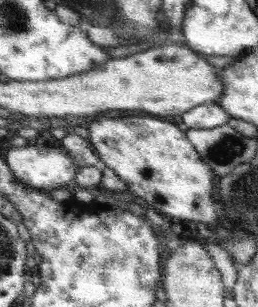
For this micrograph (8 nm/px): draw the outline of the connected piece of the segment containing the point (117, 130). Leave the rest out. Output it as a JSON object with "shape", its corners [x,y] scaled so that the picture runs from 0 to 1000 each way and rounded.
{"shape":[[[585,371],[566,381],[481,384],[376,378],[345,407],[345,427],[353,459],[399,518],[395,534],[438,550],[496,599],[508,629],[539,648],[597,674],[616,694],[663,704],[678,720],[729,717],[787,733],[833,733],[849,700],[841,700],[833,655],[818,642],[826,603],[833,603],[826,596],[829,554],[783,518],[736,450],[717,446],[717,433],[686,407],[647,401],[616,388],[616,378]]]}

